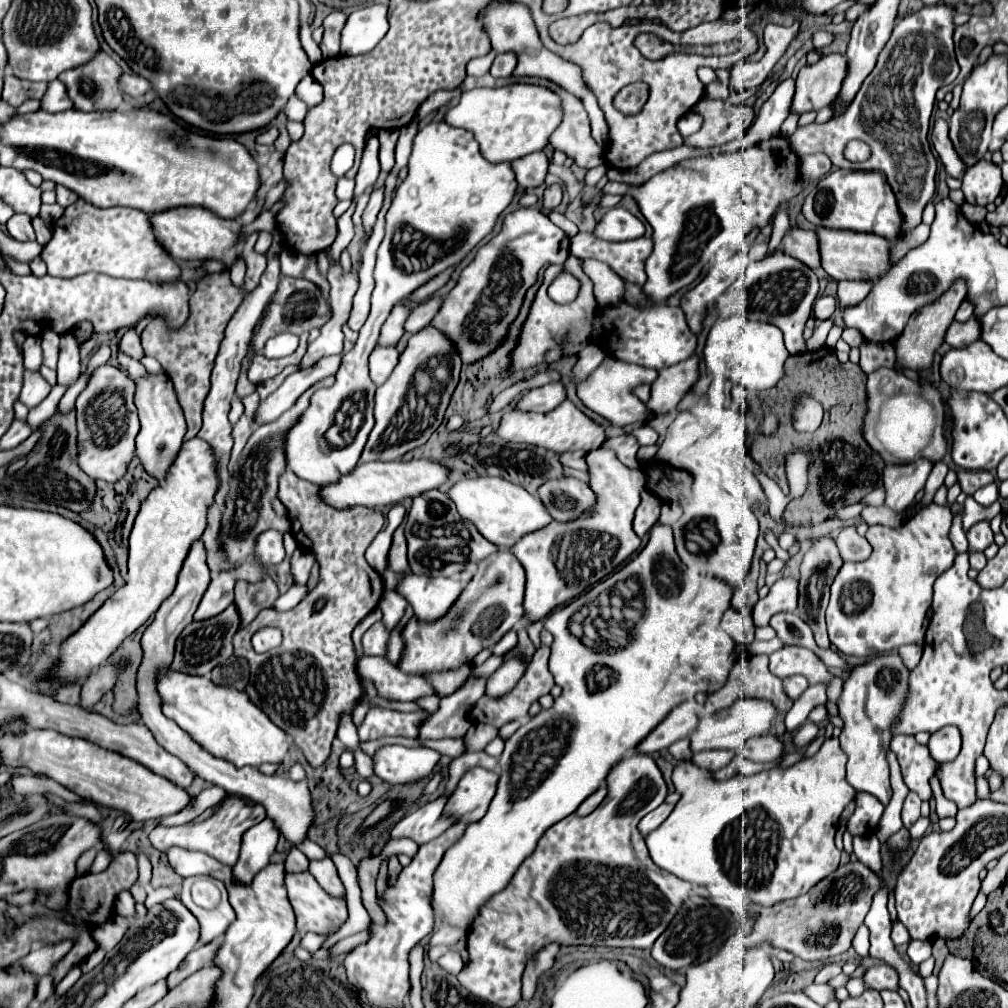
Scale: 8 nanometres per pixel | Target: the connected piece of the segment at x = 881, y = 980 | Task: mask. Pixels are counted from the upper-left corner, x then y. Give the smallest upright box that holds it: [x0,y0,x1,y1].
[862,963,898,991]

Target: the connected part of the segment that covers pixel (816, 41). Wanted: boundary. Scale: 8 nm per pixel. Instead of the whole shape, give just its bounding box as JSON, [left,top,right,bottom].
[812,31,834,49]

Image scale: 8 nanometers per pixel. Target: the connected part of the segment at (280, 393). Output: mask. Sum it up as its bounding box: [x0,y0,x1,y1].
[252,355,342,425]

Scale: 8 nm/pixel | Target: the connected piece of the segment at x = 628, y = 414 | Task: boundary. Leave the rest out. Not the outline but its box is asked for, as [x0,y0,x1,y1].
[578,357,656,427]

